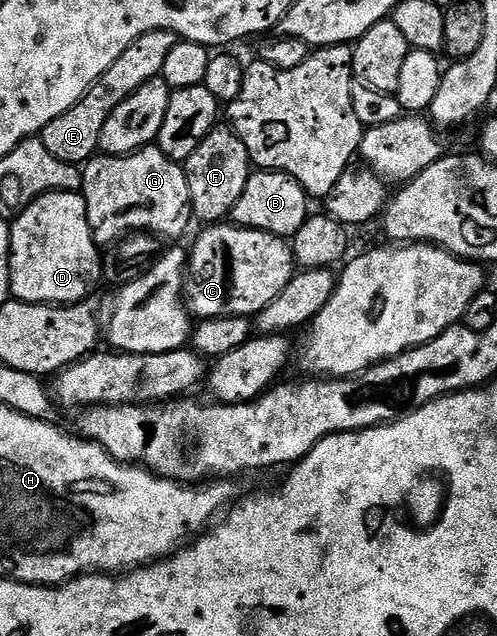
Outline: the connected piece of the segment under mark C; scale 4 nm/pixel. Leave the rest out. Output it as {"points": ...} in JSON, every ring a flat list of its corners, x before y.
{"points":[[231,222,213,224,203,231,190,247,186,273,188,310,200,320,218,320,223,316,255,317,286,290,297,271,293,245,285,237,241,228]]}

